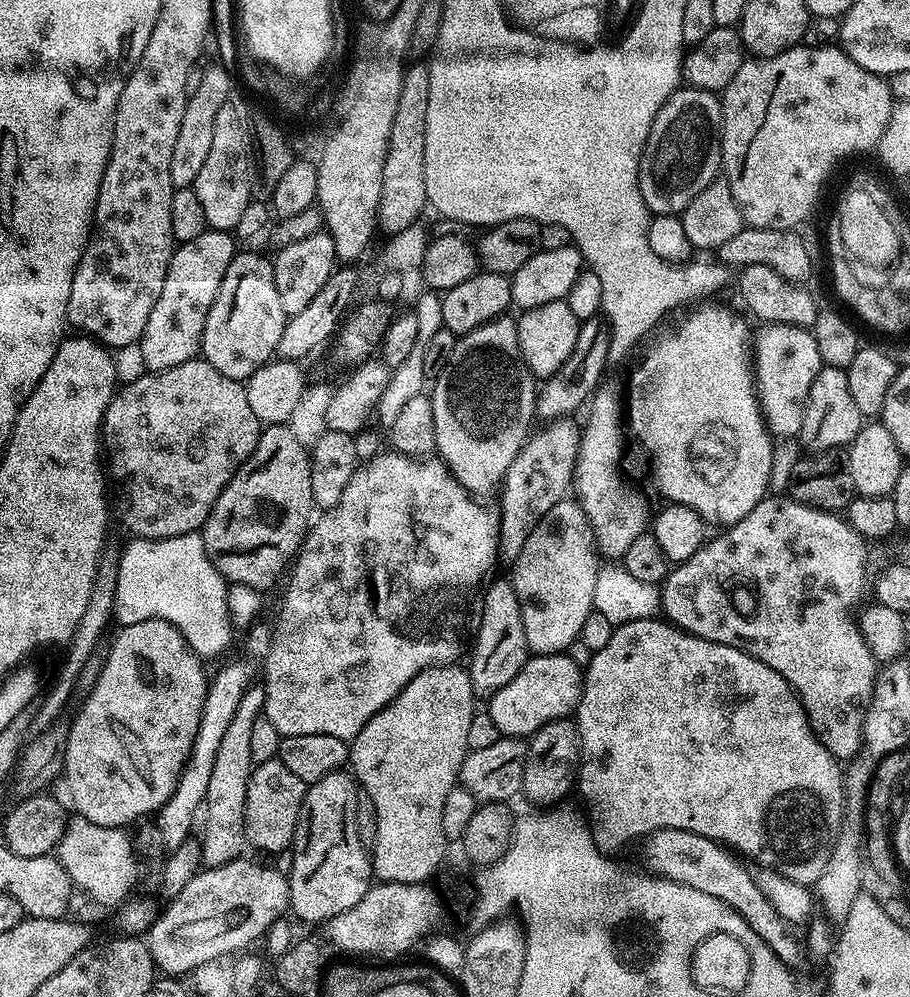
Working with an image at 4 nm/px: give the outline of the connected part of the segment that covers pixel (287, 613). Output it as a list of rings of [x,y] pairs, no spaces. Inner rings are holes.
[[[394,450],[386,452],[373,456],[363,466],[357,467],[346,490],[342,490],[342,498],[338,498],[338,506],[327,509],[321,515],[324,517],[320,521],[317,519],[309,527],[308,534],[294,557],[294,565],[290,570],[292,577],[288,580],[288,589],[284,592],[284,601],[280,604],[280,613],[272,628],[272,645],[262,661],[262,714],[267,720],[274,722],[274,730],[278,730],[281,737],[330,734],[339,740],[351,742],[360,733],[362,726],[366,726],[366,722],[370,722],[370,718],[374,718],[378,710],[387,706],[419,672],[435,668],[438,664],[457,663],[461,659],[459,656],[469,651],[470,641],[476,635],[476,627],[480,624],[482,585],[489,579],[488,571],[498,564],[500,517],[495,511],[486,512],[479,508],[472,501],[475,499],[465,492],[439,459],[426,458],[419,462]]]

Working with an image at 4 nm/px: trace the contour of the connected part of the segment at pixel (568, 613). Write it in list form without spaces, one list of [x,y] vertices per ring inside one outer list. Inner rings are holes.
[[[565,498],[550,506],[542,522],[526,538],[526,546],[522,546],[522,554],[511,565],[510,573],[522,610],[526,642],[535,655],[567,653],[570,642],[580,639],[582,622],[594,611],[594,584],[601,565],[596,535],[579,499]]]

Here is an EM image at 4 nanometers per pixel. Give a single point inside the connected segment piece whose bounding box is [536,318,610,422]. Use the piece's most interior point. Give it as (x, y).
(559, 395)

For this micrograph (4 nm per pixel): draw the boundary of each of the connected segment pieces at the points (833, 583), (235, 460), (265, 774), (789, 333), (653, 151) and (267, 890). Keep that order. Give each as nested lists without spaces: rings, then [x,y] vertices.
[[[769,494],[765,496],[746,518],[742,518],[736,524],[731,525],[721,536],[716,536],[707,541],[704,547],[698,549],[686,562],[675,565],[669,571],[668,577],[660,588],[660,607],[663,615],[681,632],[688,632],[691,636],[706,638],[710,642],[718,642],[726,646],[734,646],[770,666],[770,670],[778,670],[782,678],[786,678],[789,686],[796,691],[805,714],[808,715],[808,725],[812,732],[820,739],[822,746],[830,750],[837,761],[848,762],[859,752],[864,743],[864,716],[868,713],[868,706],[872,703],[872,692],[876,689],[876,677],[878,675],[878,661],[870,650],[863,633],[860,632],[858,616],[852,611],[856,603],[864,596],[864,587],[868,584],[868,548],[863,536],[859,536],[843,515],[834,512],[824,512],[821,508],[811,508],[805,504],[789,498],[784,494]]]
[[[197,358],[190,362],[182,362],[182,366],[174,366],[165,372],[148,372],[142,378],[138,378],[138,382],[123,385],[112,397],[104,415],[102,440],[106,445],[106,464],[110,469],[111,479],[113,476],[117,486],[120,487],[120,516],[124,519],[125,526],[132,531],[131,535],[145,540],[161,540],[171,536],[200,532],[210,510],[214,510],[214,502],[218,502],[230,478],[234,478],[234,474],[243,466],[246,458],[254,454],[254,446],[258,446],[261,431],[260,420],[254,418],[254,410],[250,410],[250,402],[246,402],[244,384],[234,378],[226,378],[226,374],[218,374],[218,370],[214,370],[214,366],[210,366],[210,362],[206,359]]]
[[[279,758],[255,765],[246,786],[244,839],[260,852],[280,852],[291,849],[296,839],[296,827],[304,801],[305,784],[291,770],[282,766]]]
[[[768,324],[754,342],[754,375],[765,423],[776,438],[799,437],[810,386],[822,367],[818,342],[807,328]]]
[[[681,86],[658,110],[648,135],[648,145],[640,156],[640,189],[649,213],[680,214],[722,168],[720,129],[722,100],[715,92]]]
[[[247,858],[231,860],[229,864],[197,872],[194,878],[190,878],[190,882],[186,882],[186,886],[182,886],[182,894],[167,901],[166,907],[168,909],[165,912],[163,909],[148,929],[146,943],[153,965],[159,971],[161,968],[165,977],[184,978],[204,962],[243,953],[249,947],[247,944],[252,944],[255,940],[257,943],[270,924],[289,911],[288,878],[283,871],[275,872],[272,868],[251,864]]]

